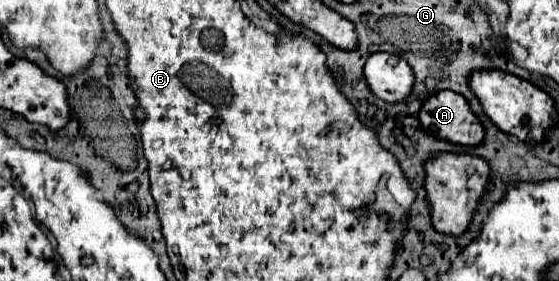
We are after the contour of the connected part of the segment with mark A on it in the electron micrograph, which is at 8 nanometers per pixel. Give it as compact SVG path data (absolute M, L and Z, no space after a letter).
M451 90L429 96L419 110L421 126L427 134L461 146L477 146L483 140L483 126L471 112L467 100Z

